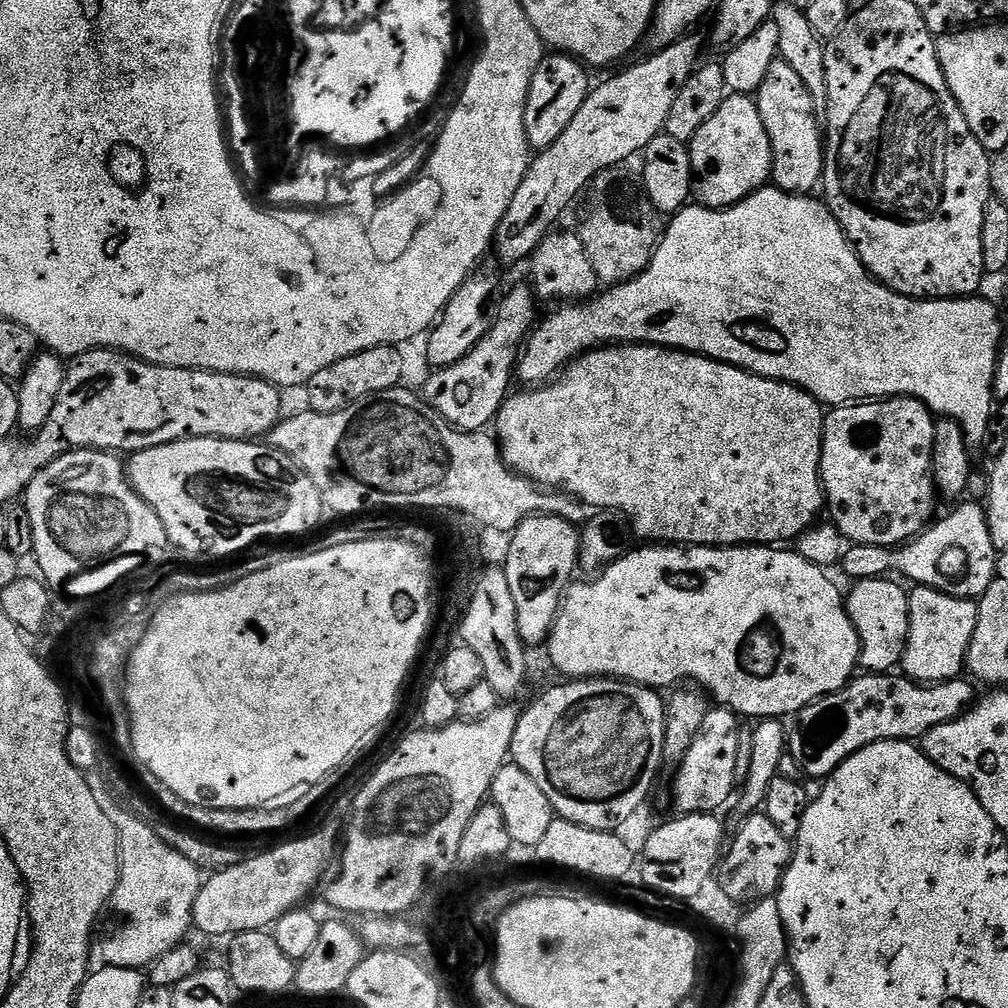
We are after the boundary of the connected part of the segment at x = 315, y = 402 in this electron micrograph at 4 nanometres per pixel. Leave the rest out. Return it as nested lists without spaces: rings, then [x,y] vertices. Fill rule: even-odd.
[[[391,344],[378,346],[374,350],[362,350],[350,358],[342,358],[334,362],[334,366],[326,366],[326,370],[318,370],[318,374],[314,374],[314,378],[310,378],[306,385],[307,407],[313,412],[330,414],[365,400],[367,396],[397,387],[404,376],[404,356],[399,351],[403,352]]]

